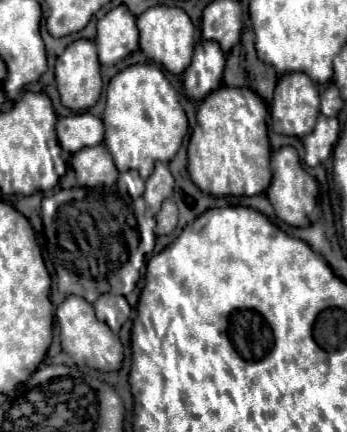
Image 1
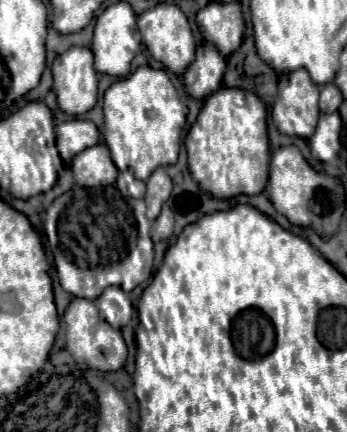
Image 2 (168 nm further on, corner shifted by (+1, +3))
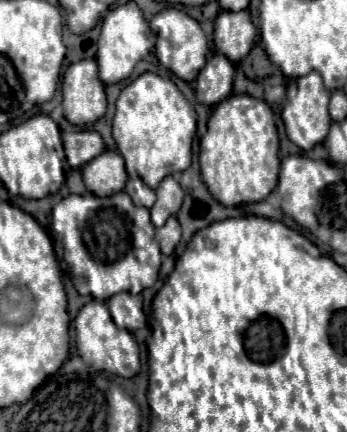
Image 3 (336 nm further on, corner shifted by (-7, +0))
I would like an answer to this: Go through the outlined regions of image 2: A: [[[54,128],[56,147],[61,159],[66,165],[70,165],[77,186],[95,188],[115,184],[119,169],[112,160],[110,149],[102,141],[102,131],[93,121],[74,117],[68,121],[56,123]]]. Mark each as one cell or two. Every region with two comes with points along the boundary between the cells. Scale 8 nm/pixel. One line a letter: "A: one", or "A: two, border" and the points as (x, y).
A: two, border (101, 141), (99, 140), (90, 147), (80, 151), (69, 162), (70, 164)

